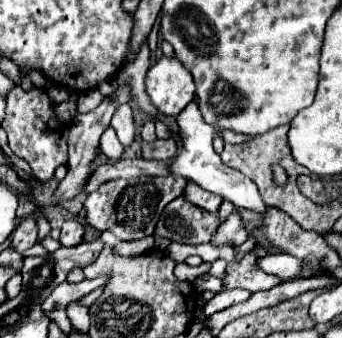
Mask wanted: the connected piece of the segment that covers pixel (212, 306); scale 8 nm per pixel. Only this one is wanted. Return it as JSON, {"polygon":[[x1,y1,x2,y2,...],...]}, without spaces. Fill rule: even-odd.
{"polygon":[[235,288,235,290,221,290,219,294,215,294,215,296,205,304,203,314,205,314,205,316,213,316,215,312,225,310,225,308,229,308,231,304,239,304,239,302,243,302,243,300,247,300,247,298,249,298,249,292,247,292,247,290,239,290,239,288]]}

